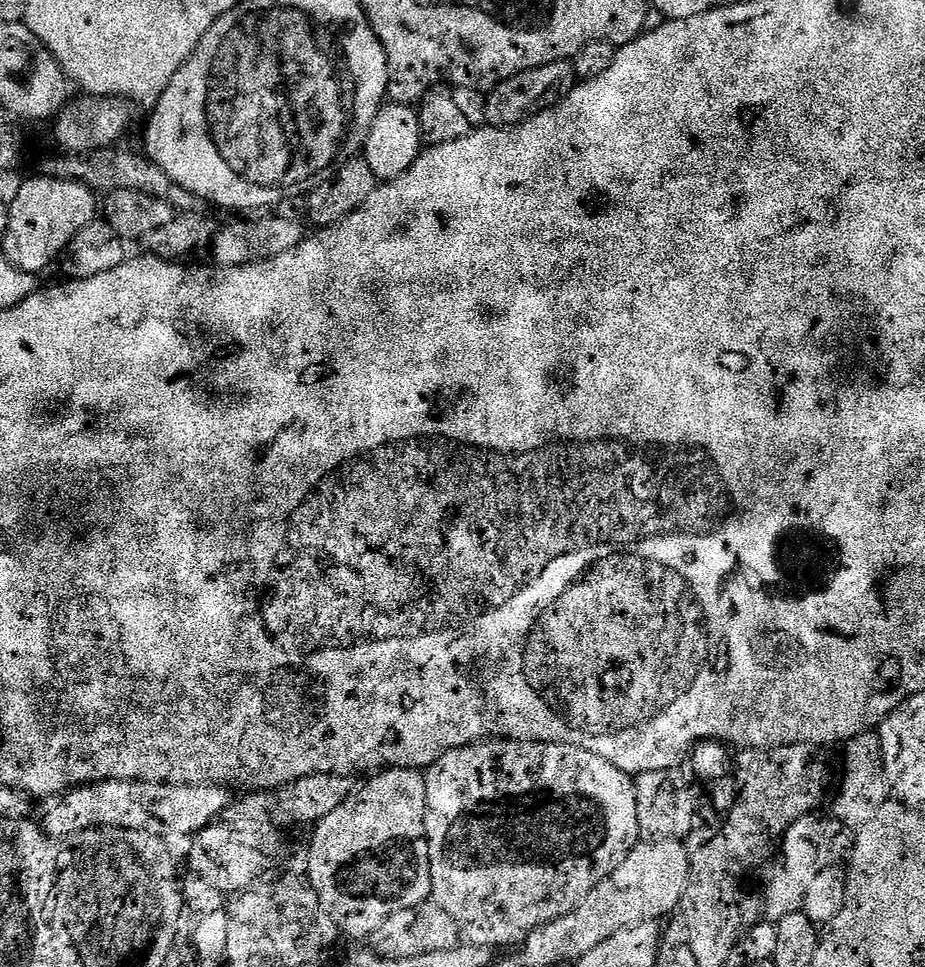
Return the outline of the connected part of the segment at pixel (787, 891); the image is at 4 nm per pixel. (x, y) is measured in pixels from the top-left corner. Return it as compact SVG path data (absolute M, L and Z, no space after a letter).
M816 814L803 816L798 822L794 822L794 826L790 826L790 830L786 830L778 855L771 861L772 869L764 880L763 919L779 922L801 911L806 902L806 894L810 891L811 884L817 880L818 874L833 867L832 840L828 837L827 826L818 817Z

